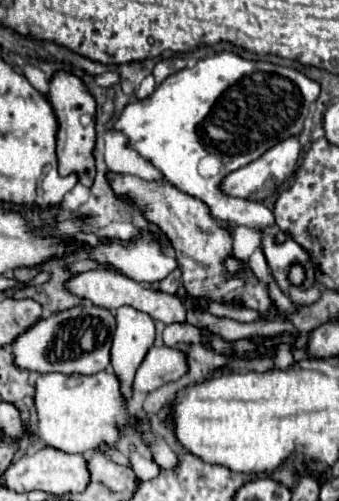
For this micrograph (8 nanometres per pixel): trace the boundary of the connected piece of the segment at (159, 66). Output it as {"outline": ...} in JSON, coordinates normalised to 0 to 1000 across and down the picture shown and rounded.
{"outline":[[[472,122],[472,126],[460,126],[460,134],[454,134],[460,166],[478,166],[478,162],[507,146],[507,142],[513,142],[513,134],[507,134],[501,122]]]}

